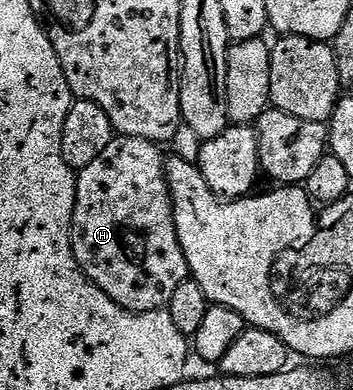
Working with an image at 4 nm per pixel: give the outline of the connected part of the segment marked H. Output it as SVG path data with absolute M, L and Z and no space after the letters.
M116 136L106 152L76 176L76 203L72 217L72 251L76 263L92 283L114 300L114 304L135 314L165 309L178 284L190 278L188 261L182 252L182 244L178 244L174 224L172 196L164 171L166 154L160 150L163 149L154 142Z

